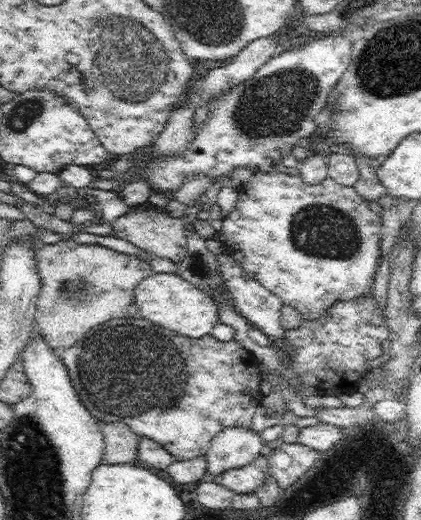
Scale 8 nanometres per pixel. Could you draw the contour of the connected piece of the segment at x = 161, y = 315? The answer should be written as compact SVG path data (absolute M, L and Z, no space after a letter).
M153 273L135 287L134 295L138 317L151 320L161 327L190 338L205 337L211 334L214 325L220 323L217 314L219 308L215 300L177 274Z

